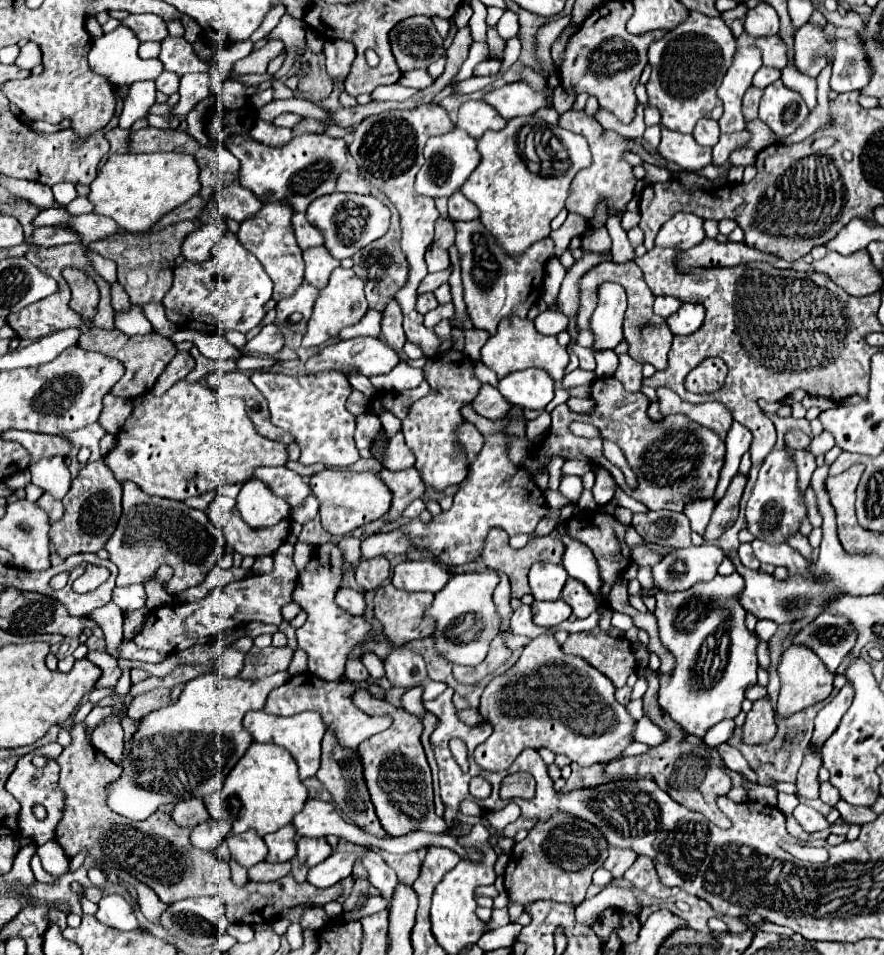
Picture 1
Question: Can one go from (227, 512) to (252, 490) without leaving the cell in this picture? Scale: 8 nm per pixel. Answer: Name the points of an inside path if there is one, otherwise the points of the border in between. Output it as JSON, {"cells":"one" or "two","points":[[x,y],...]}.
{"cells":"two","points":[[236,498],[236,506],[243,521],[252,528],[272,527],[277,525],[277,523],[281,523],[286,518],[289,519]]}

